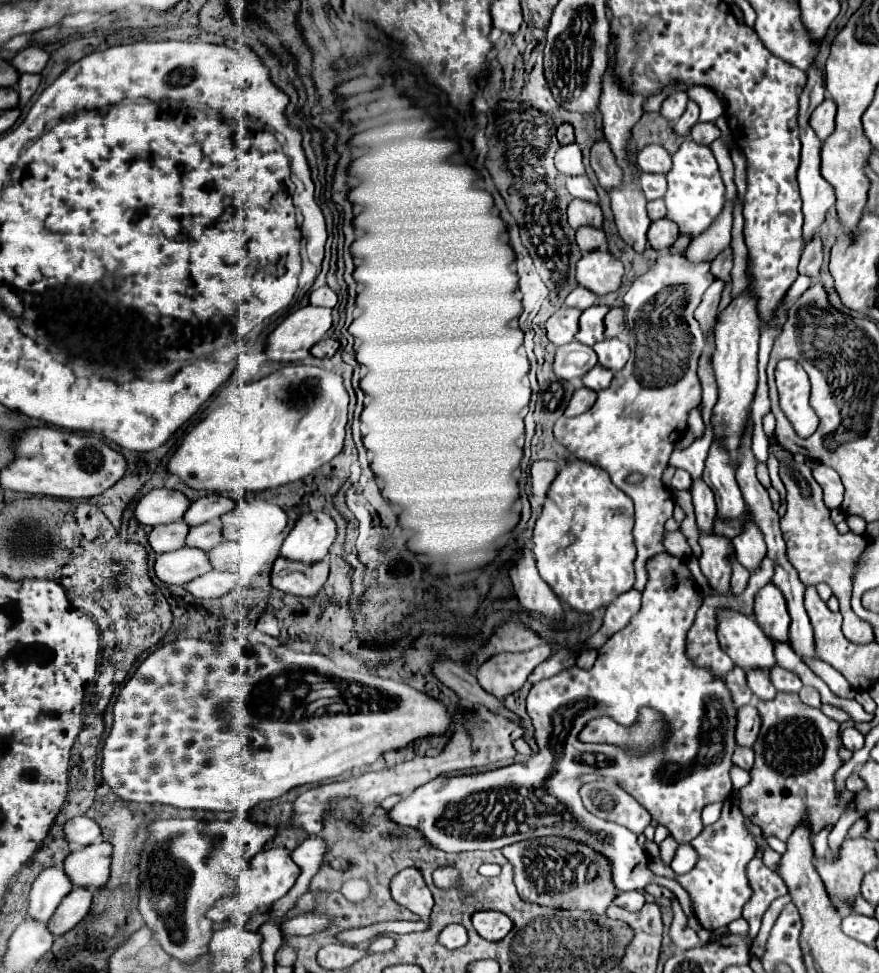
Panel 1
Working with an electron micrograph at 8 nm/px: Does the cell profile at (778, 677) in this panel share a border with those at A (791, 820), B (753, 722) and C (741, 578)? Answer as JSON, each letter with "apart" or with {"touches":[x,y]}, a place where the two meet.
{"A":{"touches":[787,693]},"B":"apart","C":"apart"}

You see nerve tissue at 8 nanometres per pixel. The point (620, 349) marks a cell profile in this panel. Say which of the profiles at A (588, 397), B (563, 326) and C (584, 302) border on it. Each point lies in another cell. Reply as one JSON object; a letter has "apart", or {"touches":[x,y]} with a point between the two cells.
{"A":"apart","B":"apart","C":"apart"}

